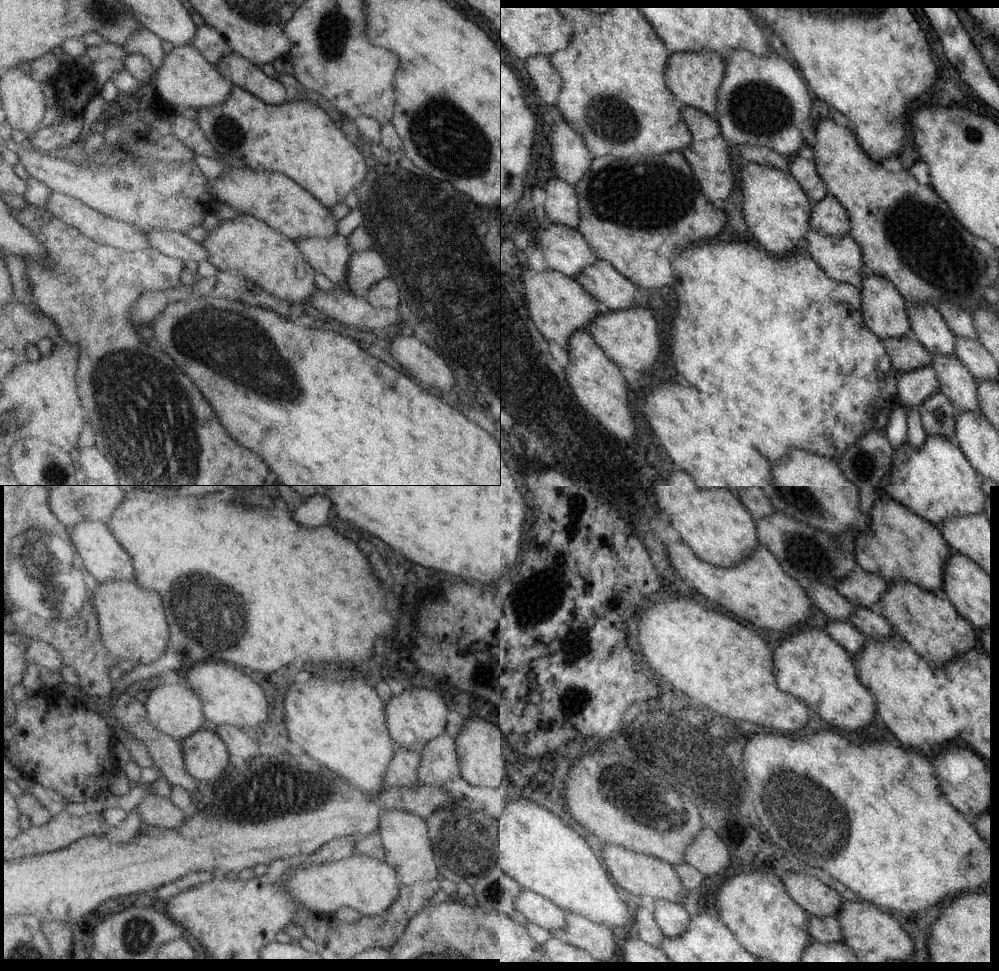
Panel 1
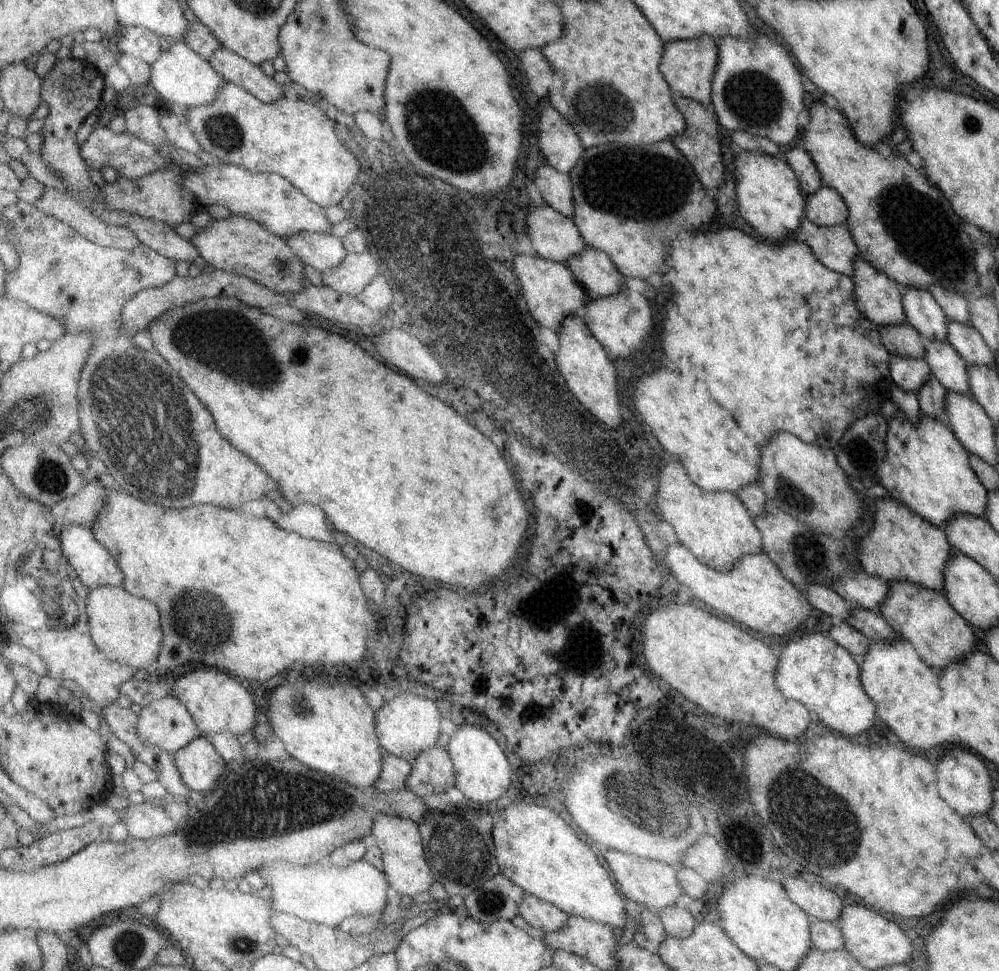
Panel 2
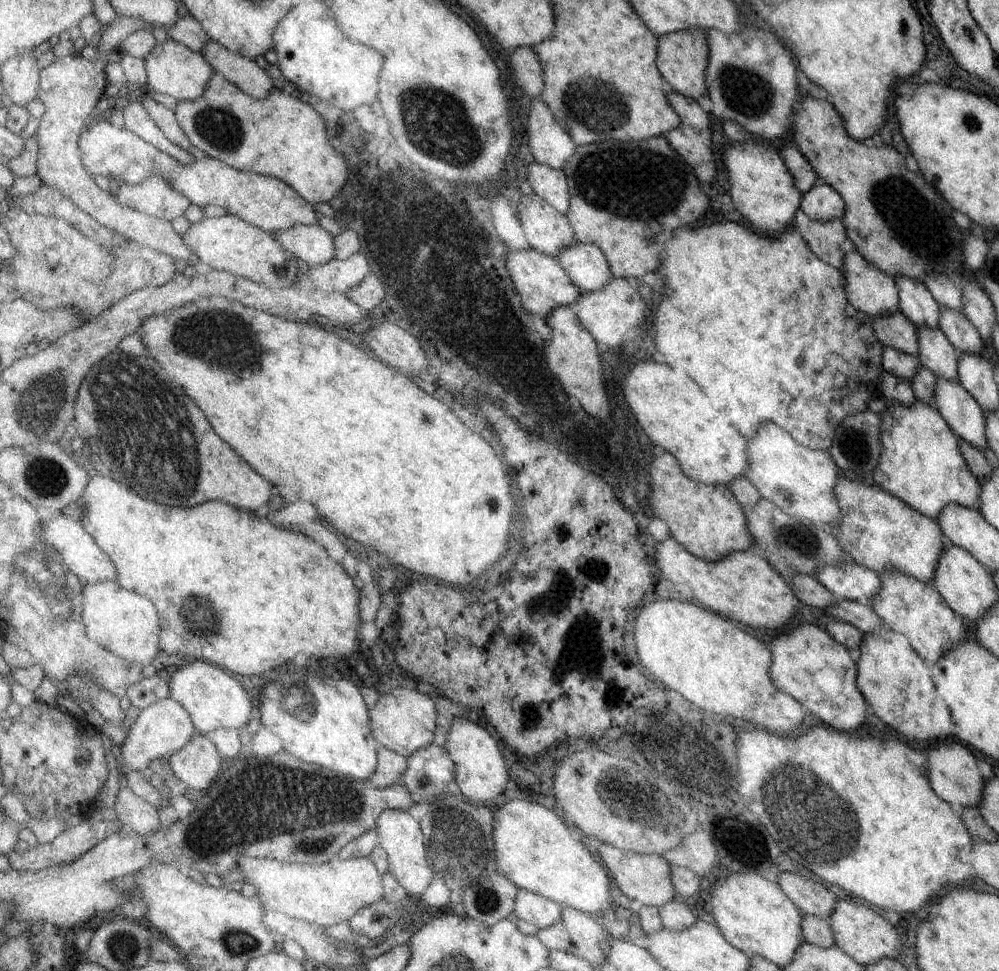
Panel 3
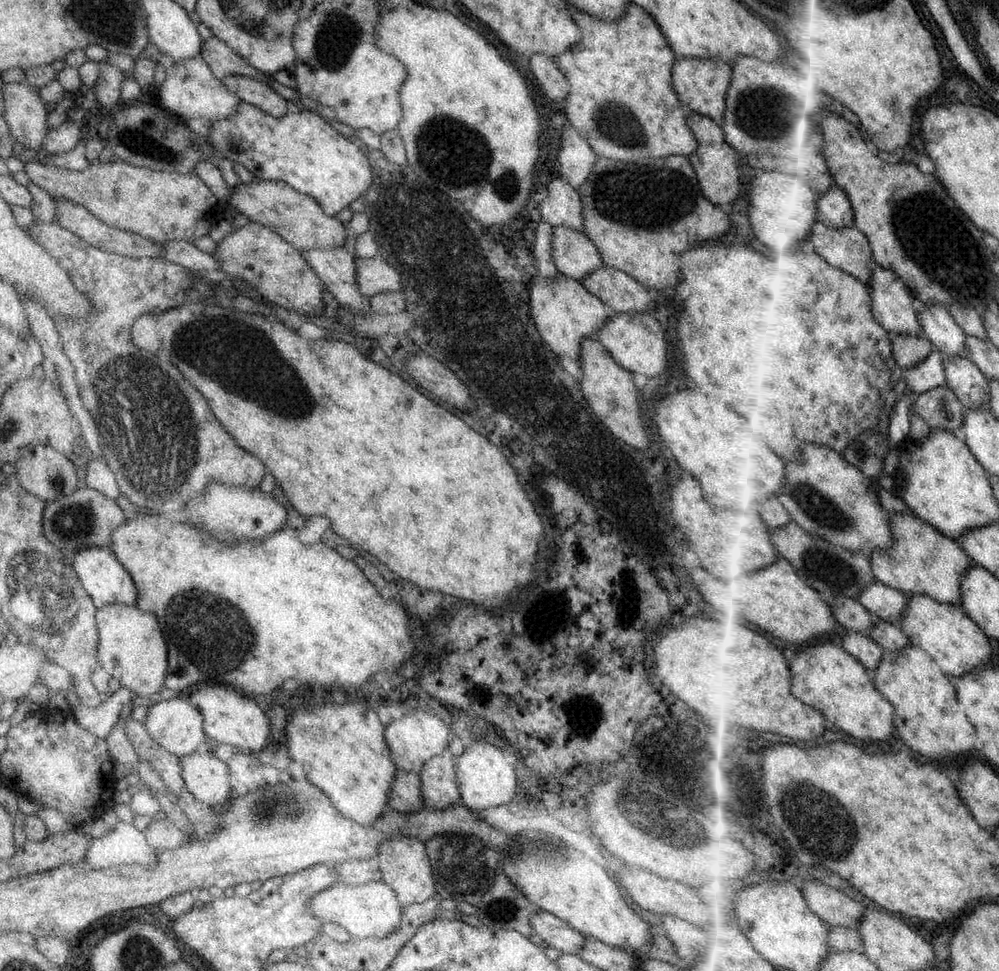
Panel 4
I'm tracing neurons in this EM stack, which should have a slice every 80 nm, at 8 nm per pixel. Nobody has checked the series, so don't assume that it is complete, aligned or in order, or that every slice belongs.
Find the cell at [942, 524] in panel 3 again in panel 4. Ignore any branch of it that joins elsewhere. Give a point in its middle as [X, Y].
[992, 548]

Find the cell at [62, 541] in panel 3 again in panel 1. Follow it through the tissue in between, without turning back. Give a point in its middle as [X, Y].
[108, 560]

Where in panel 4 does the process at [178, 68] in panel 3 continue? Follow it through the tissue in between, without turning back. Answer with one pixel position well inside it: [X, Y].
[199, 95]

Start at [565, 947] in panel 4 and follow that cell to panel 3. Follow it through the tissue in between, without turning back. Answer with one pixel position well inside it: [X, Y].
[532, 907]

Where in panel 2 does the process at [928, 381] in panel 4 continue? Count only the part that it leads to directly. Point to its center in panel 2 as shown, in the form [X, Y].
[910, 374]

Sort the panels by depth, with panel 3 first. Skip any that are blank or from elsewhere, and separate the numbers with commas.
3, 2, 1, 4

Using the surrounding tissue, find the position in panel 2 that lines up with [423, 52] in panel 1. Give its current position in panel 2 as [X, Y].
[423, 53]

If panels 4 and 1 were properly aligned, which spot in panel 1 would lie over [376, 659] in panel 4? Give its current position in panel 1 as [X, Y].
[381, 641]

